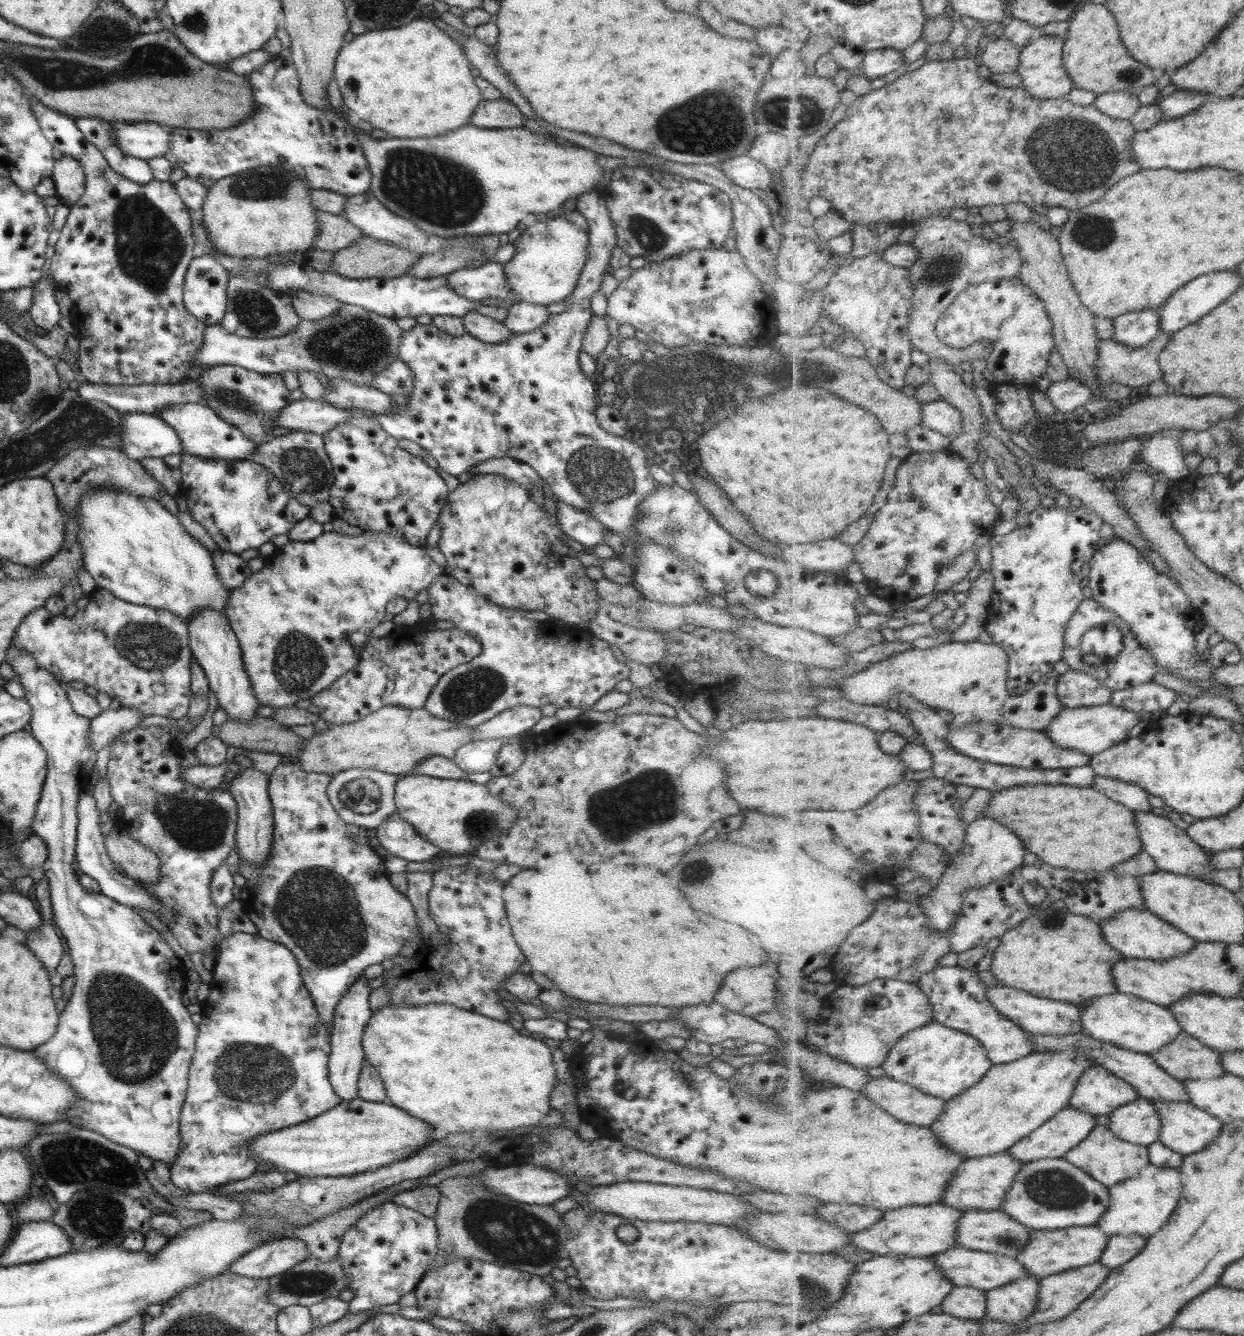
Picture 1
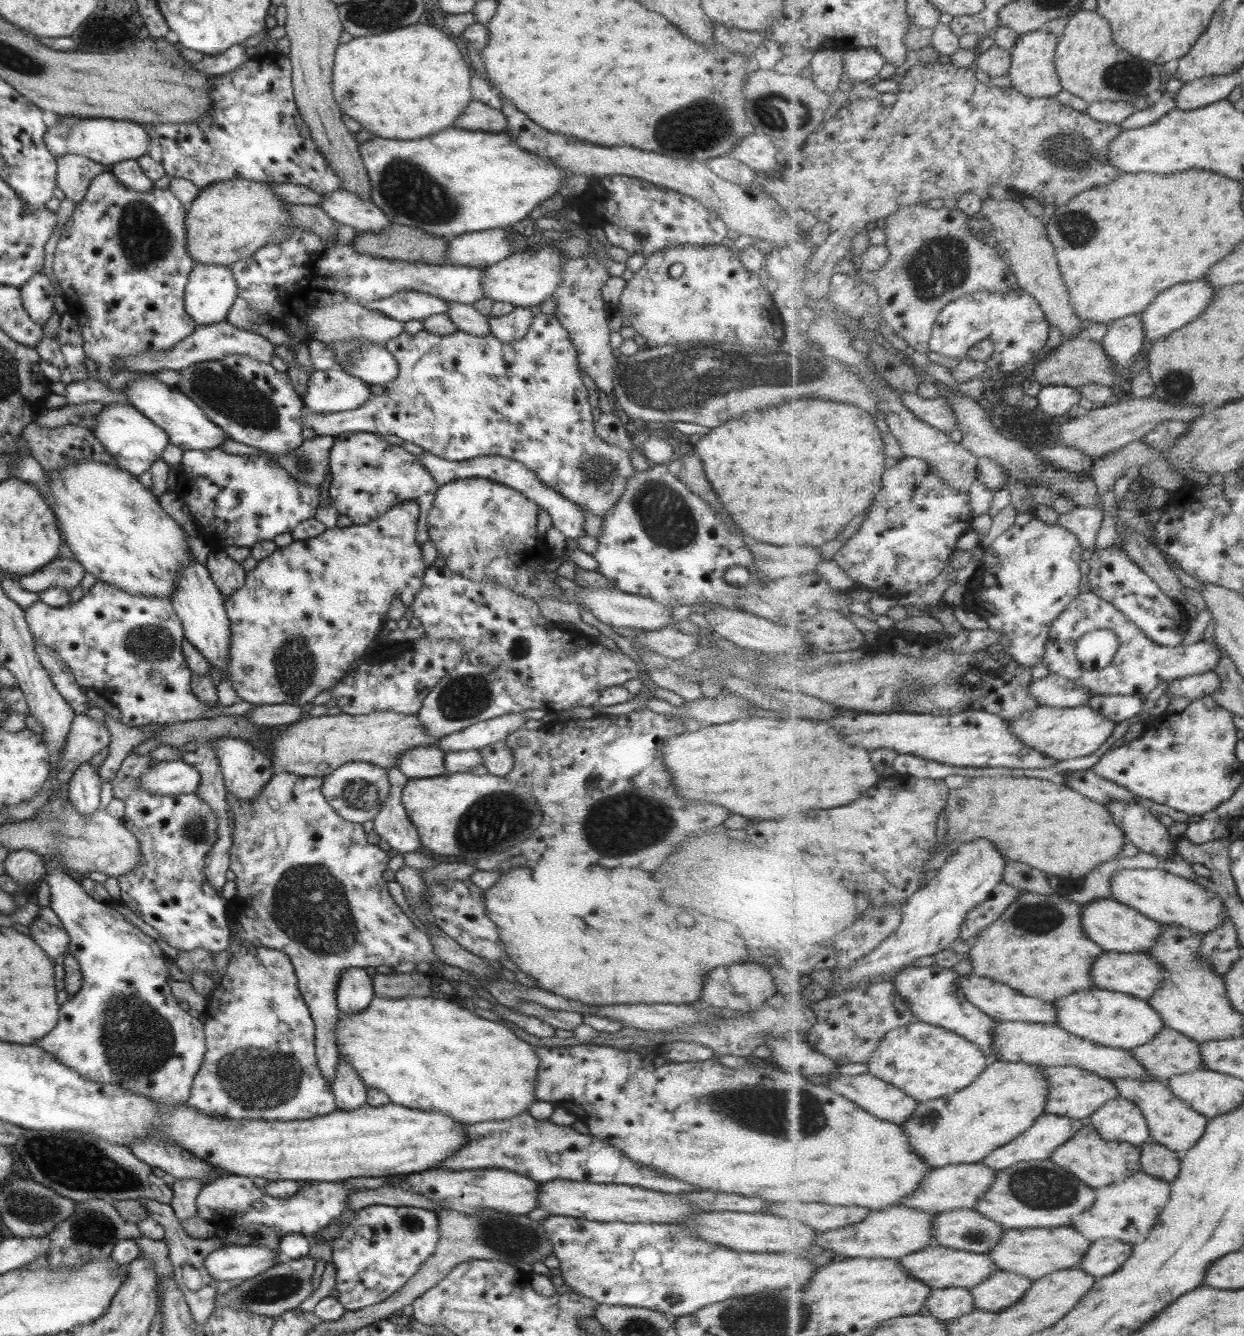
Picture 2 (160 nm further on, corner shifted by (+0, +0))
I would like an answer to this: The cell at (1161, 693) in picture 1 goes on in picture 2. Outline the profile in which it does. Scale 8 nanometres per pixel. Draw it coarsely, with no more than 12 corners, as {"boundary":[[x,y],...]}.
{"boundary":[[1095,695],[1089,707],[1115,722],[1142,712],[1136,695]]}

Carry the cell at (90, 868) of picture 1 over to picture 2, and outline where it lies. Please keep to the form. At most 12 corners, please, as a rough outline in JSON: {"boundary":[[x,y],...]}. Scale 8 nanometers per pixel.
{"boundary":[[85,761],[68,780],[67,800],[80,815],[98,809],[101,777]]}

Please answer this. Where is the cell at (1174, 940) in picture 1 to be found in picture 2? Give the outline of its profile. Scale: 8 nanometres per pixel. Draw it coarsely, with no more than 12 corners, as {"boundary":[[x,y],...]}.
{"boundary":[[1107,898],[1084,905],[1086,934],[1105,951],[1147,953],[1162,923]]}

